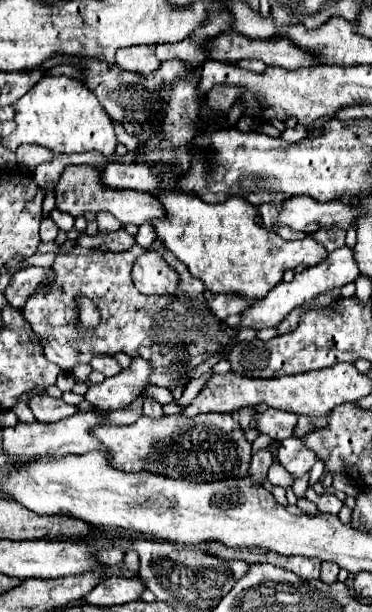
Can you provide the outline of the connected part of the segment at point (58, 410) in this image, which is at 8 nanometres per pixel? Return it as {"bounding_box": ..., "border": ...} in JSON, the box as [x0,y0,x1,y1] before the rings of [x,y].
{"bounding_box":[28,394,78,422],"border":[[[48,394],[32,396],[28,400],[28,406],[38,422],[58,422],[78,412],[78,406],[66,404],[62,398],[52,398]]]}

